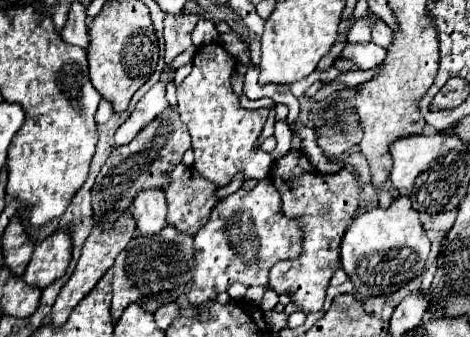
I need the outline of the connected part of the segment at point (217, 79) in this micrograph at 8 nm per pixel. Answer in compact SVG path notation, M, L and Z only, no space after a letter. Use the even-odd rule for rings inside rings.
M220 43L200 47L192 65L192 73L178 85L178 111L192 135L196 171L220 187L228 185L238 171L244 171L246 179L266 179L274 159L272 155L254 149L254 145L268 119L268 109L248 111L240 105L238 95L230 87L230 75L236 61Z

